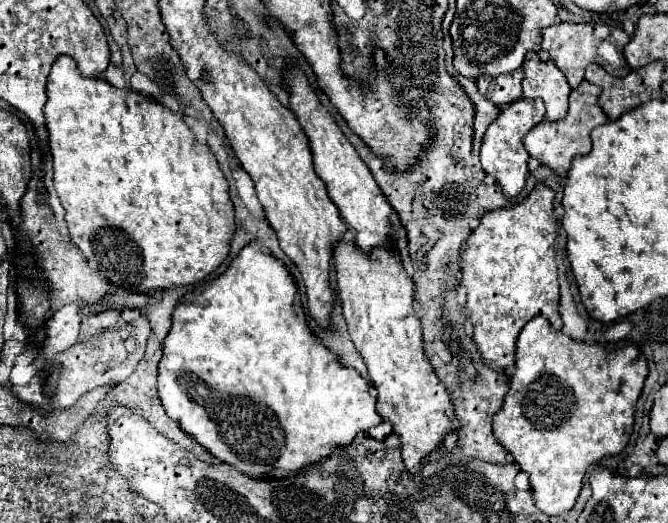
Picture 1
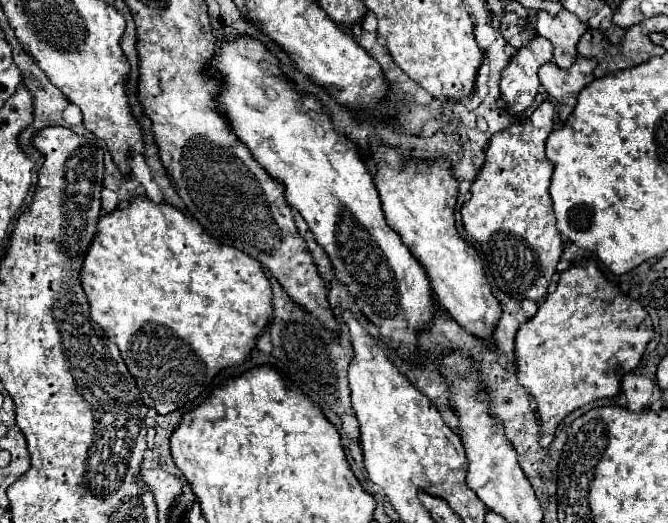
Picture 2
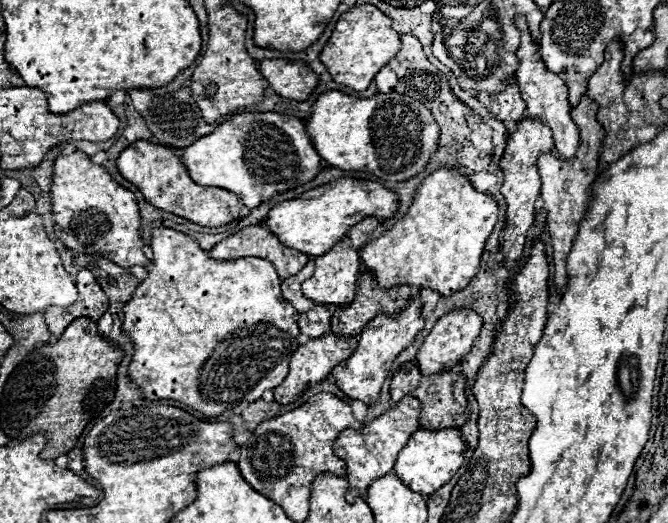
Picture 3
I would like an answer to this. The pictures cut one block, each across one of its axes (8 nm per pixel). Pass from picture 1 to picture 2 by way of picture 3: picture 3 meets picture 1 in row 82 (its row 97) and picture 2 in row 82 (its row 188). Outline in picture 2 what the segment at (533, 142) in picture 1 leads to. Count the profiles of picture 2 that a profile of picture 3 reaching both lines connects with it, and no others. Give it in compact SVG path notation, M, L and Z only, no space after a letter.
M578 56L572 64L572 68L558 68L554 62L548 62L540 66L538 78L542 82L542 88L552 96L558 108L558 116L562 122L566 122L568 114L576 106L576 98L582 88L586 88L594 80L594 68L596 60Z

